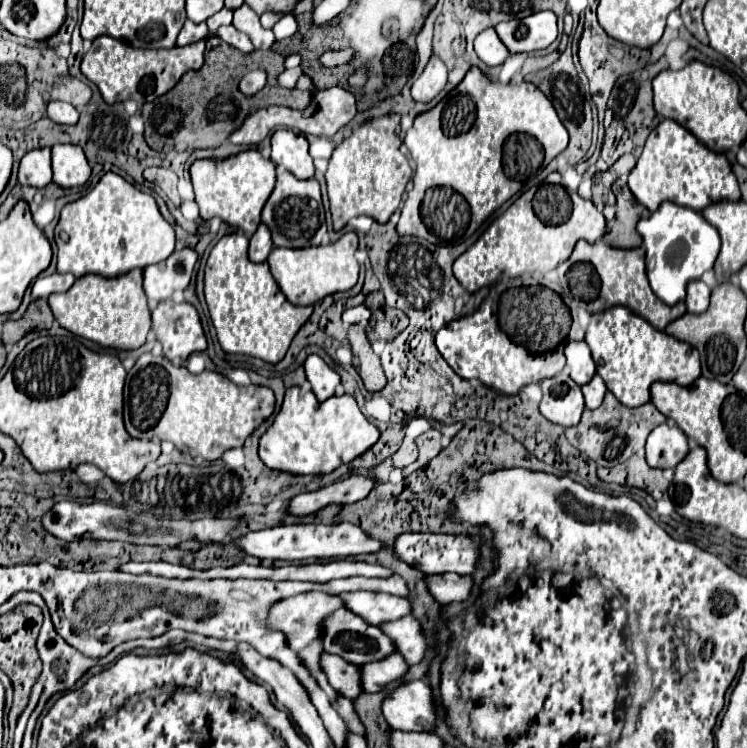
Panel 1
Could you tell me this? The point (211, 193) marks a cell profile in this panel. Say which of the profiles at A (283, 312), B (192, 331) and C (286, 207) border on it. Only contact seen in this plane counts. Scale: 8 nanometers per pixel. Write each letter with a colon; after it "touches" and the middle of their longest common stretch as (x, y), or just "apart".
A: touches (243, 233)
B: apart
C: touches (269, 196)

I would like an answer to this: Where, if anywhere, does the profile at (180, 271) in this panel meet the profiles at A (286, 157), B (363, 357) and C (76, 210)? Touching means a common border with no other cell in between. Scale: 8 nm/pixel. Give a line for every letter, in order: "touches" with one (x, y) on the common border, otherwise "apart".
A: apart
B: apart
C: touches (161, 260)

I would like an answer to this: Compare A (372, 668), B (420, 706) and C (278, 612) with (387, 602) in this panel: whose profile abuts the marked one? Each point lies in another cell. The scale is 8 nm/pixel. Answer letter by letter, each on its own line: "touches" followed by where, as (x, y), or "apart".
A: apart
B: apart
C: touches (342, 601)

